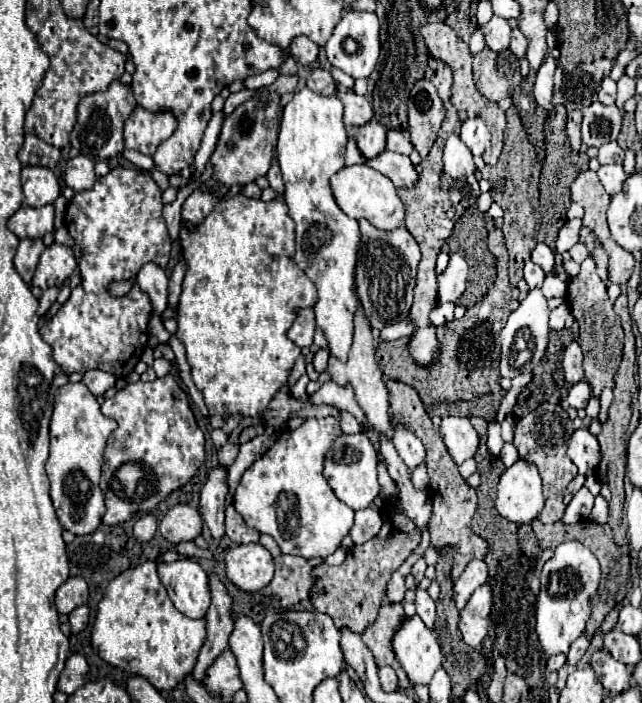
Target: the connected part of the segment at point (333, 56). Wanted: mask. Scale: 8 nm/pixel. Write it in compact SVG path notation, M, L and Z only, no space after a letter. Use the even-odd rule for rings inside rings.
M347 11L341 21L335 25L333 29L333 35L329 37L329 41L325 43L325 51L327 51L327 57L329 57L329 63L333 67L339 67L341 71L345 71L347 75L351 75L353 79L359 79L359 77L369 77L377 65L377 59L379 59L379 51L381 51L381 43L379 43L379 19L375 13L367 13L367 11ZM351 37L357 41L357 53L349 55L345 53L343 49L343 41Z

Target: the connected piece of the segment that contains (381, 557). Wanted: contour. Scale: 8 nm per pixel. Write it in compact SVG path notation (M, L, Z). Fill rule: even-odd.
M389 501L385 505L381 517L383 517L383 527L379 535L347 551L347 559L339 567L329 567L323 563L313 569L313 573L317 575L317 583L311 591L311 603L315 611L327 613L335 621L337 629L351 629L361 635L365 627L371 627L375 623L391 575L419 545L421 539L419 531L401 513L395 501Z

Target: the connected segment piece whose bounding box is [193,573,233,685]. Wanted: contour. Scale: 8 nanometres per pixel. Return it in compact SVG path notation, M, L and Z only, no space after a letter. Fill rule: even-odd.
M209 573L209 591L211 605L205 615L207 639L193 671L193 675L197 675L197 683L201 685L205 679L205 671L213 665L213 659L217 659L217 655L229 649L229 635L233 633L233 599L217 573Z

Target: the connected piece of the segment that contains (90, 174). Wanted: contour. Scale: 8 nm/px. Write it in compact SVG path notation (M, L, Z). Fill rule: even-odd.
M77 155L67 161L67 167L65 167L65 185L67 187L71 187L73 191L85 191L85 189L93 187L95 181L97 181L97 175L93 171L91 159Z

